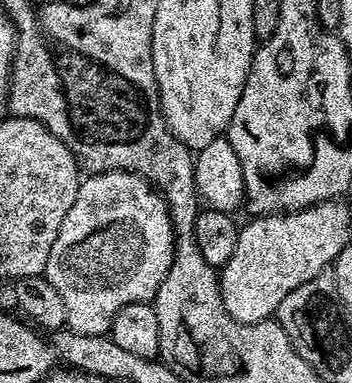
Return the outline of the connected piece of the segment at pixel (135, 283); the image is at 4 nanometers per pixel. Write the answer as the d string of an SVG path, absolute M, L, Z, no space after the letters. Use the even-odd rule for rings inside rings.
M112 170L106 174L90 174L82 181L75 204L63 216L63 228L59 228L55 244L51 244L51 256L47 256L43 276L63 300L65 326L83 336L99 336L108 334L119 308L136 302L152 303L172 259L173 225L161 191L153 189L146 178L137 174Z

